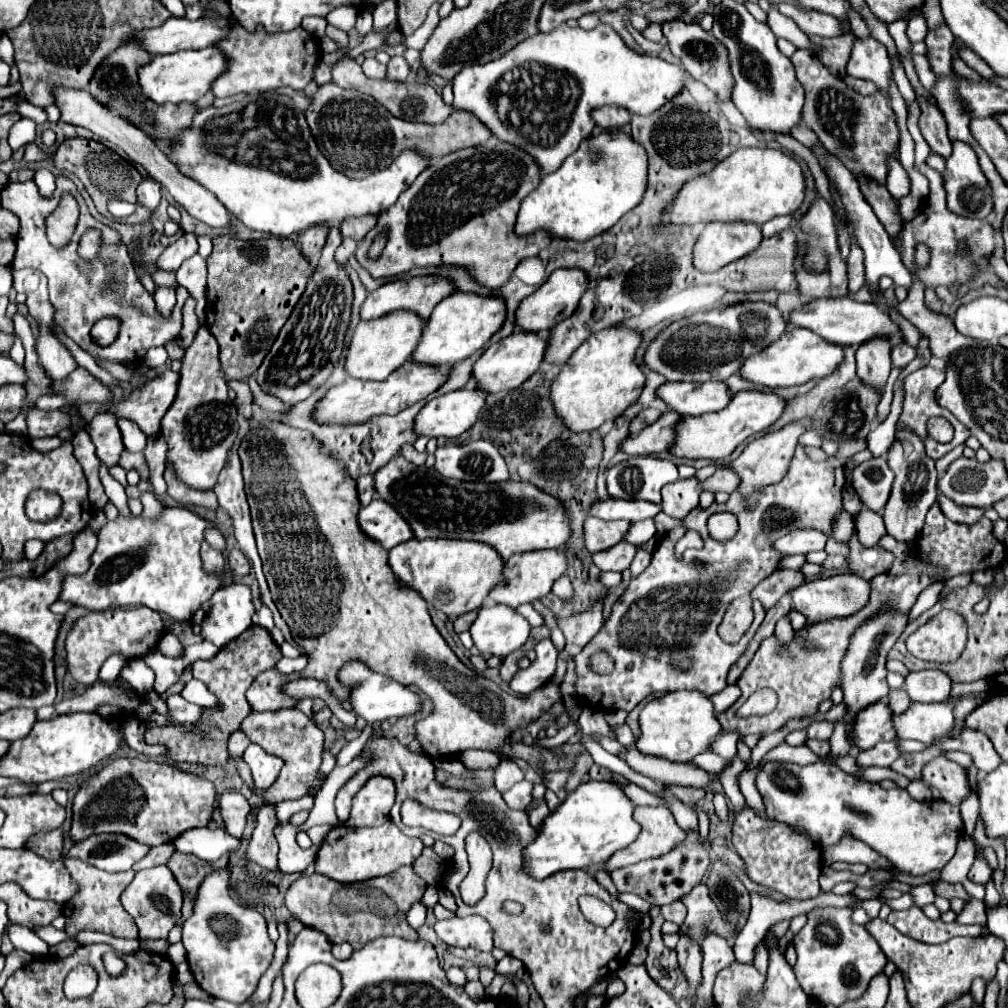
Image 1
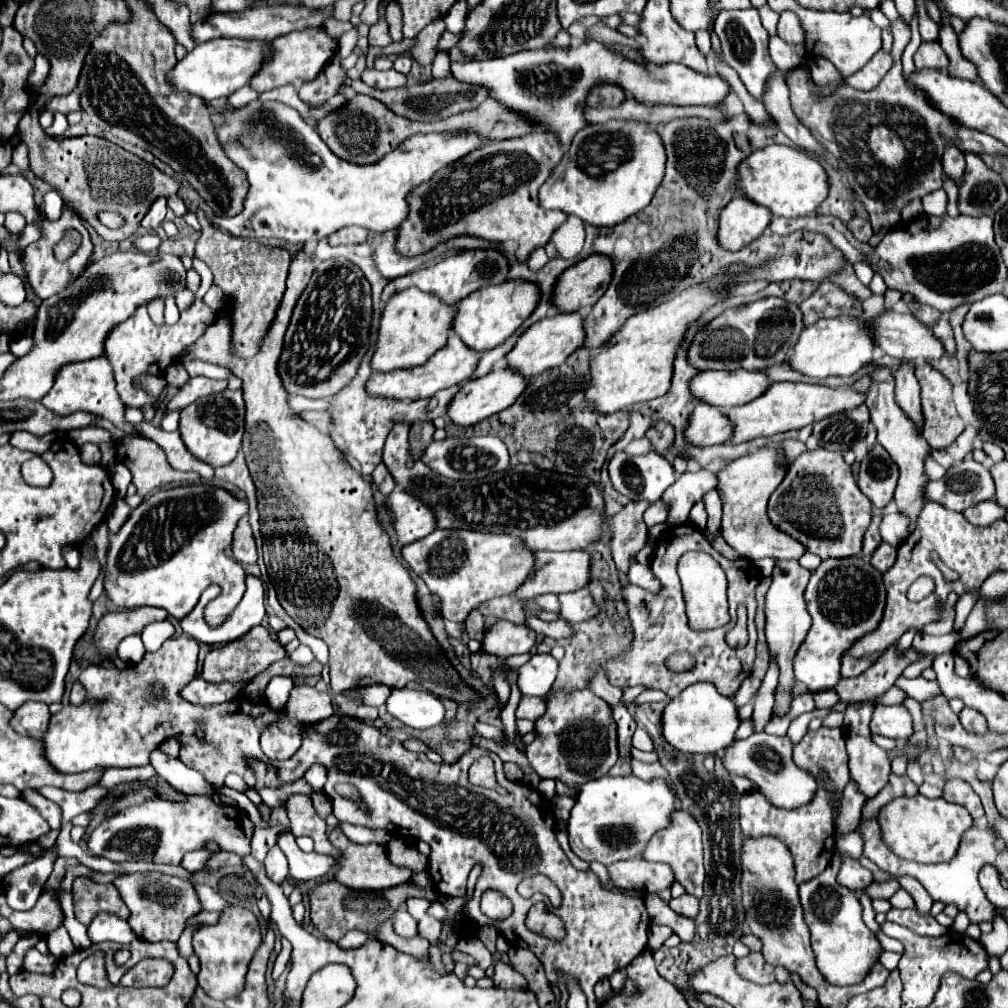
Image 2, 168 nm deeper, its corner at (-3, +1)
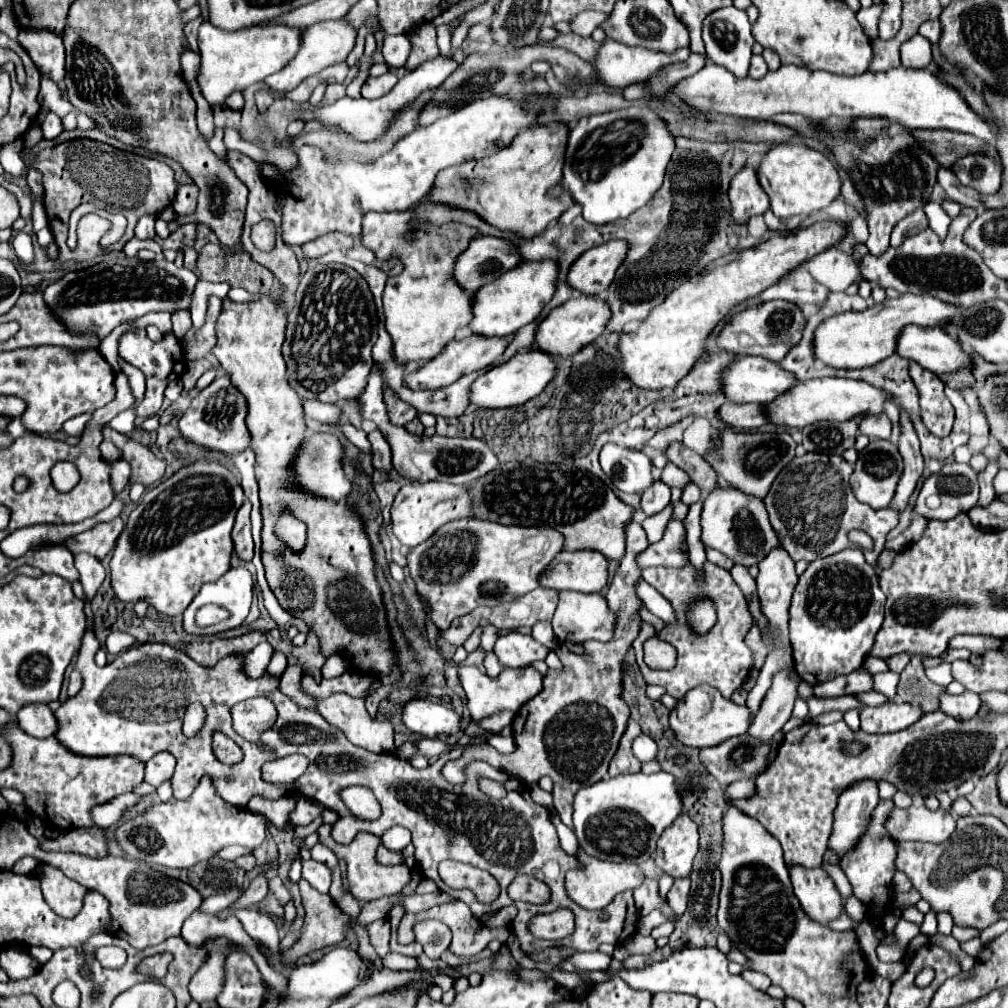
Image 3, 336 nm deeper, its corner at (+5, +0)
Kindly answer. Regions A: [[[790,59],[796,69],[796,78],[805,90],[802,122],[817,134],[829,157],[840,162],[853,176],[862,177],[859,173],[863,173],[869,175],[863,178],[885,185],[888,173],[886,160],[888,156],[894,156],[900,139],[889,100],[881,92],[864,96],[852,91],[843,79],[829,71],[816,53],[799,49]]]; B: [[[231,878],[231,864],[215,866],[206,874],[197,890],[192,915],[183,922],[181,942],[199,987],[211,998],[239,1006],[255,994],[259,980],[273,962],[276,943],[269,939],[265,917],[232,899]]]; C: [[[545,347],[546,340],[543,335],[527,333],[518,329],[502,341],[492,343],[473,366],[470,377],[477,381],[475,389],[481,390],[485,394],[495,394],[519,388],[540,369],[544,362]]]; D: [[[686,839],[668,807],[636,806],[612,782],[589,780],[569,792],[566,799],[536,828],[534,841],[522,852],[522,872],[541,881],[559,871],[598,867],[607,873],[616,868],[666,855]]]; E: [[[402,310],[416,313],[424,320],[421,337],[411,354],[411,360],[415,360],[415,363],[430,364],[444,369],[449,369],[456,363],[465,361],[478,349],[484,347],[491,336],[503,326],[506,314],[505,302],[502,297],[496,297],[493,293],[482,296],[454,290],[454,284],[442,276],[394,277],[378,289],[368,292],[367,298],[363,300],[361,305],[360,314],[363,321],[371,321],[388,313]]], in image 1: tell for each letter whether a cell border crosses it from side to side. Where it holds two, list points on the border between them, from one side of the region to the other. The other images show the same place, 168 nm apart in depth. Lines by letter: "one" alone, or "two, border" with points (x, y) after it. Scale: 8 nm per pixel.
A: one
B: one
C: one
D: two, border (636, 806), (633, 809), (633, 818), (640, 831), (633, 841), (617, 850), (601, 868)
E: two, border (454, 291), (443, 298), (424, 320)

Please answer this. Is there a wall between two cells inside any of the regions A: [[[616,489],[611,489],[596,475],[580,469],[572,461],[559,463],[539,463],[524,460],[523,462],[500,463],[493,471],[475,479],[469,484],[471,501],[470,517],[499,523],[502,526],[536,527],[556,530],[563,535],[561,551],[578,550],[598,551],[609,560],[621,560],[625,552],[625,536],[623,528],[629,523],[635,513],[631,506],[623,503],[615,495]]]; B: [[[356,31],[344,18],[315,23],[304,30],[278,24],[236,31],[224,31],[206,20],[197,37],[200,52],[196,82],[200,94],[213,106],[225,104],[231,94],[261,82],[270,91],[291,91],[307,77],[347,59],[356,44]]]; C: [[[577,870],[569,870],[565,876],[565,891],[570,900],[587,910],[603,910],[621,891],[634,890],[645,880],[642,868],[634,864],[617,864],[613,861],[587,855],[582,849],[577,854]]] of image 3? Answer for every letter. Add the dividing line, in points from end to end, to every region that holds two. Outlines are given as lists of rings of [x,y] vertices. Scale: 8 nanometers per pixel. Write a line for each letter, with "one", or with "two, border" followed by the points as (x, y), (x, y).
A: one
B: two, border (301, 30), (299, 32), (298, 47), (293, 57), (279, 70), (268, 75), (262, 81)
C: one

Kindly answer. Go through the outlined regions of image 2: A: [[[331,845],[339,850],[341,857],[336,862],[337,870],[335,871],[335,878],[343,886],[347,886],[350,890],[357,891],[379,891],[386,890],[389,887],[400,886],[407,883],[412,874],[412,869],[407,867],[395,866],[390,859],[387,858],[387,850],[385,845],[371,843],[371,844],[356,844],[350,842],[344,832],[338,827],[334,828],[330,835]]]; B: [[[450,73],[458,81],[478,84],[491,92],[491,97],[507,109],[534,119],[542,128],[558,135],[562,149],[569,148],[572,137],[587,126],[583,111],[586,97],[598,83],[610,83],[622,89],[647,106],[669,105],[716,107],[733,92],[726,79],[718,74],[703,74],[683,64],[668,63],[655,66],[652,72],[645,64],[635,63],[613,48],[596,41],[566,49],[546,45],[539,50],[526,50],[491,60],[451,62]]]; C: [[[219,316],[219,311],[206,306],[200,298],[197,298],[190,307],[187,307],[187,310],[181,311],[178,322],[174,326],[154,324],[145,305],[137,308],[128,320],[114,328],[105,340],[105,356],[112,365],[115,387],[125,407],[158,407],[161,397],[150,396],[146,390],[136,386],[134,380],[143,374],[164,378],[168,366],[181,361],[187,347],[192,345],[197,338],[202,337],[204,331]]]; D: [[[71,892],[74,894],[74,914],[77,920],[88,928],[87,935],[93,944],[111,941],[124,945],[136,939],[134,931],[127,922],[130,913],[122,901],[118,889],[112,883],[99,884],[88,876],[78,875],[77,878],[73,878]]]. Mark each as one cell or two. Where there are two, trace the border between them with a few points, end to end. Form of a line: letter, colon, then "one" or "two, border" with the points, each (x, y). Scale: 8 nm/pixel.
A: one
B: one
C: one
D: two, border (126, 920), (110, 911), (103, 910), (88, 923), (87, 927)

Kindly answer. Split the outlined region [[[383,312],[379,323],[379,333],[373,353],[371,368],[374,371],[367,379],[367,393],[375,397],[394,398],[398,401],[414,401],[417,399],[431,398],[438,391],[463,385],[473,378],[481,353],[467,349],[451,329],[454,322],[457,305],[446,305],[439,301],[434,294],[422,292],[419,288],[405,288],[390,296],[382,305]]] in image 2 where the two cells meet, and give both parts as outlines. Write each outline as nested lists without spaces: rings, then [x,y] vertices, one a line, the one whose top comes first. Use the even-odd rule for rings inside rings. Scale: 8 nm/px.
[[[415,287],[392,294],[382,308],[371,368],[374,372],[384,373],[428,362],[438,350],[446,346],[457,311],[457,305],[446,305],[434,294]]]
[[[452,330],[446,346],[438,350],[425,364],[391,372],[375,371],[372,373],[370,379],[367,379],[367,393],[375,397],[398,399],[398,401],[431,398],[440,390],[455,385],[463,385],[466,381],[471,380],[480,358],[481,353],[467,349],[467,346],[463,345],[463,341],[459,339],[458,334],[455,334]]]

